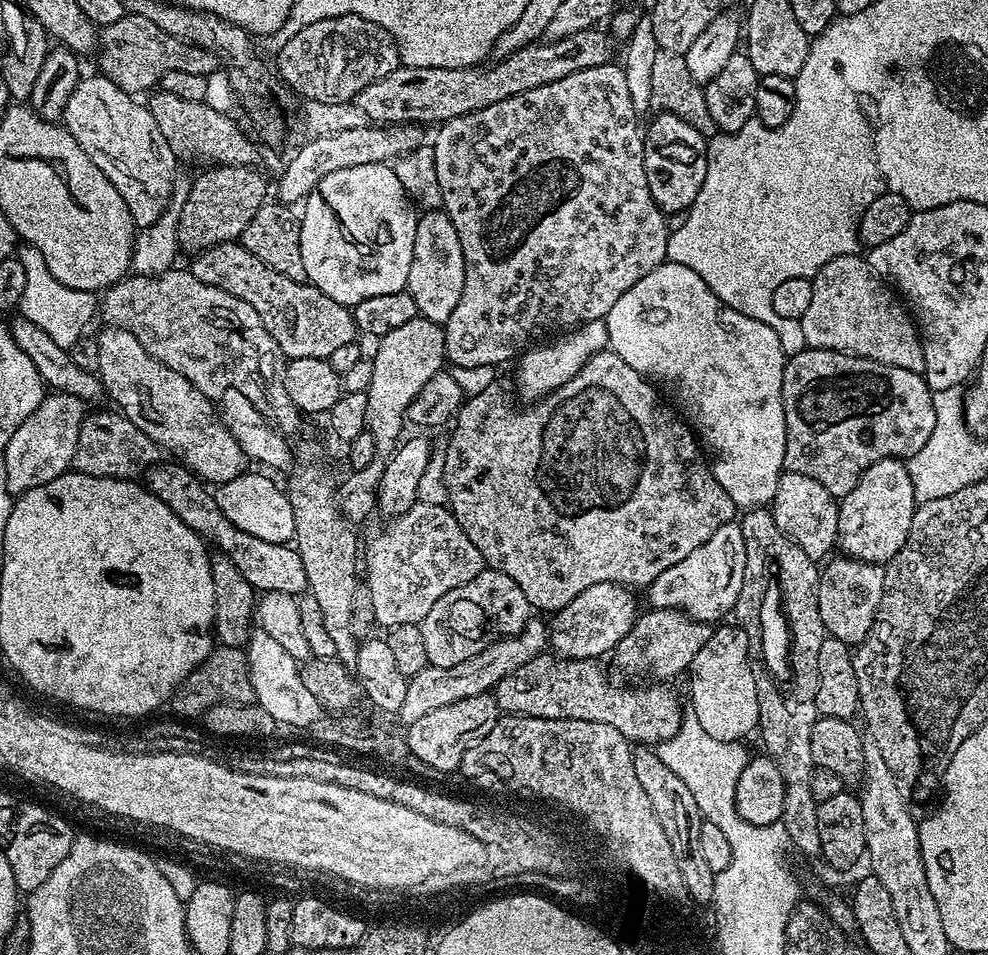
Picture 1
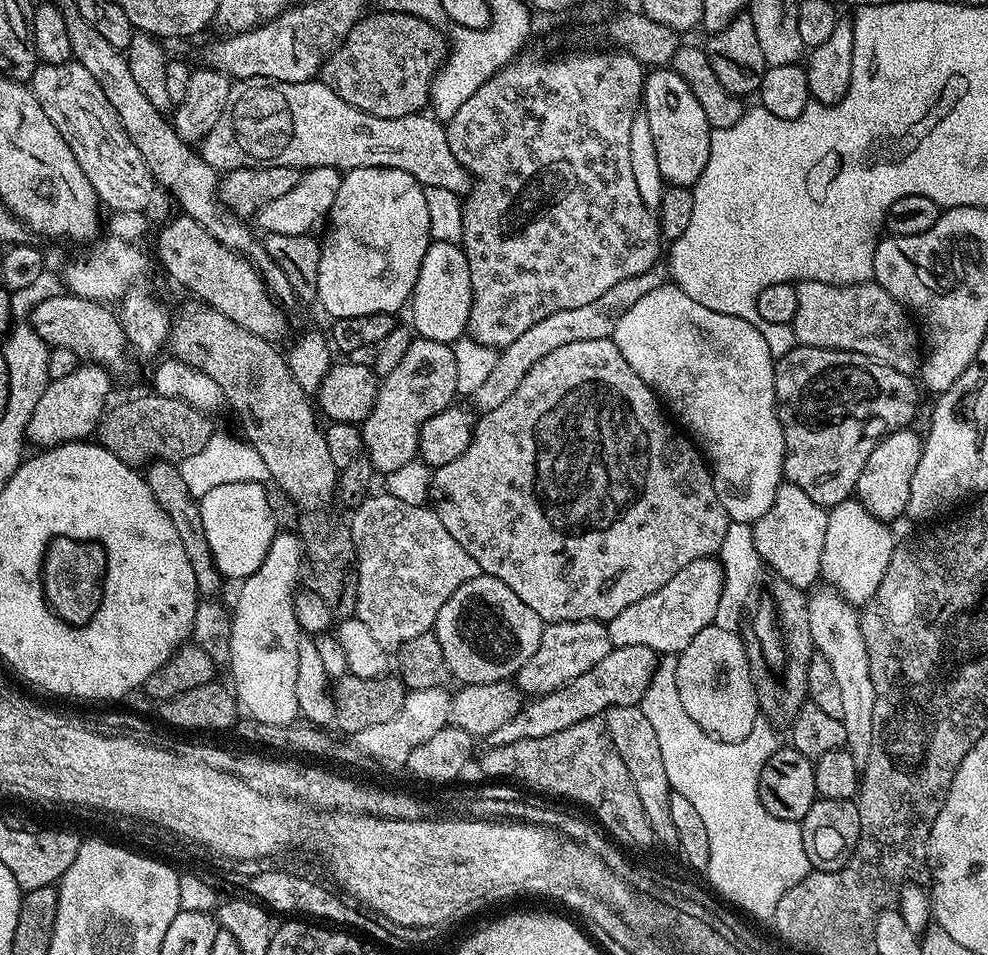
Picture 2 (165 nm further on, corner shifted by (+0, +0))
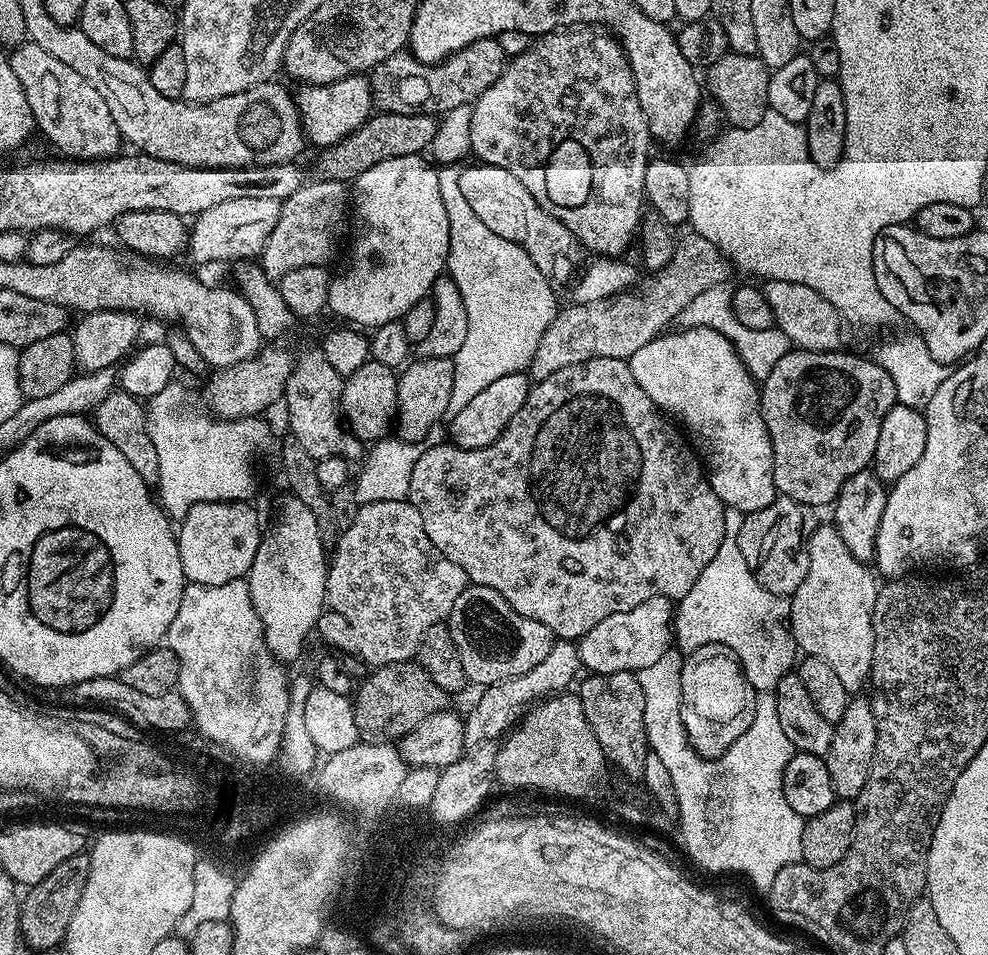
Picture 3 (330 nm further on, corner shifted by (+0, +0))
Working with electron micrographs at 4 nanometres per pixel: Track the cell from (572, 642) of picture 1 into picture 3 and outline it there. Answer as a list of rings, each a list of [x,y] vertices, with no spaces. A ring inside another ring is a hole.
[[[572,642],[553,643],[550,654],[526,674],[518,678],[506,678],[497,684],[489,684],[476,700],[476,705],[464,716],[465,745],[475,746],[488,741],[499,741],[537,702],[560,693],[568,688],[581,675],[580,649]]]

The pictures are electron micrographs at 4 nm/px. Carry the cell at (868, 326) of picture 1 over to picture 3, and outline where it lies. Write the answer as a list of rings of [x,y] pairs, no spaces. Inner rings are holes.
[[[769,280],[763,285],[766,302],[770,302],[770,310],[774,310],[776,327],[786,334],[789,345],[806,352],[834,352],[841,347],[844,340],[845,321],[840,312],[822,294],[810,290],[810,286],[802,286],[785,280]]]

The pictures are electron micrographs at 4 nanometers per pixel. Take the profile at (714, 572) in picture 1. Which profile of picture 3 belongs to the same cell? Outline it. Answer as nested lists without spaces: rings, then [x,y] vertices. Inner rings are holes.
[[[667,596],[646,598],[646,602],[642,602],[642,606],[634,606],[634,610],[610,614],[610,618],[602,618],[594,630],[580,637],[580,663],[589,673],[598,676],[615,672],[639,673],[641,668],[658,662],[658,658],[673,647],[673,618],[674,604]]]

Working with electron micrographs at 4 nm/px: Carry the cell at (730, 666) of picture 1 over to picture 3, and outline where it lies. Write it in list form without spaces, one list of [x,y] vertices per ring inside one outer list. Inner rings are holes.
[[[707,644],[685,655],[680,693],[688,741],[702,757],[721,756],[754,722],[757,692],[750,686],[738,658],[721,644]]]

